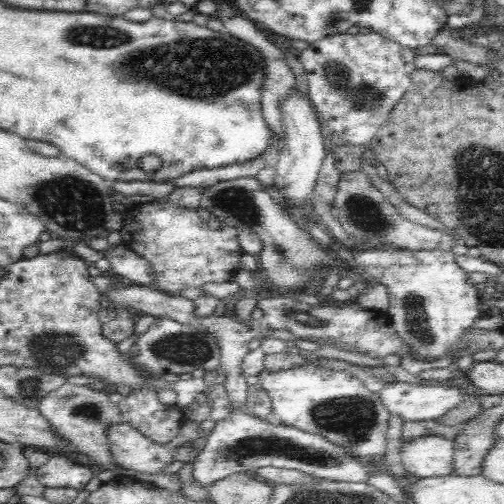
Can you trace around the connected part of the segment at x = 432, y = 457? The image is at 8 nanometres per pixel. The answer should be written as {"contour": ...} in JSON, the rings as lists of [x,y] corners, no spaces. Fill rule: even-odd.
{"contour":[[[424,435],[403,440],[400,460],[413,478],[452,475],[454,443],[443,436]]]}

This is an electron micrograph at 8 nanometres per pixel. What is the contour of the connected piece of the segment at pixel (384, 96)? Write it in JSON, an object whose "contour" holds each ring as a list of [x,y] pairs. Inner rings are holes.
{"contour":[[[372,31],[368,34],[342,33],[321,38],[298,52],[298,56],[306,71],[308,95],[317,113],[320,113],[324,125],[342,139],[346,147],[365,146],[375,138],[380,126],[388,121],[390,112],[410,88],[411,74],[416,70],[416,55],[411,48],[400,46]]]}

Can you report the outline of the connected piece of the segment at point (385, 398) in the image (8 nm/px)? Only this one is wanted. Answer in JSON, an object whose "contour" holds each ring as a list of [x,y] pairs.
{"contour":[[[406,382],[384,385],[380,399],[389,415],[398,416],[403,422],[435,420],[461,403],[462,383],[451,386],[417,386]]]}

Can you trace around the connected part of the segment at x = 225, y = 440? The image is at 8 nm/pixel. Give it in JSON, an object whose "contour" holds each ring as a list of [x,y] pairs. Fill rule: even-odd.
{"contour":[[[233,407],[230,418],[218,421],[206,445],[193,464],[196,482],[208,487],[212,482],[226,478],[234,472],[252,472],[254,469],[275,466],[288,470],[301,470],[336,482],[362,482],[368,476],[366,463],[346,453],[344,447],[328,442],[324,435],[310,434],[288,425],[274,425],[264,419],[252,417]]]}

